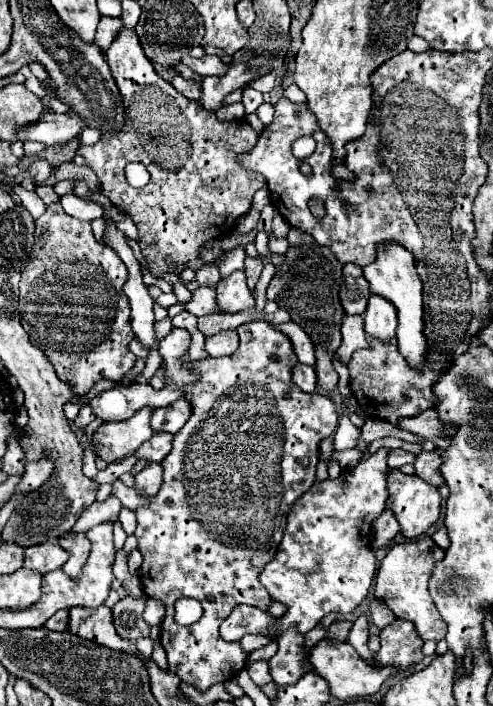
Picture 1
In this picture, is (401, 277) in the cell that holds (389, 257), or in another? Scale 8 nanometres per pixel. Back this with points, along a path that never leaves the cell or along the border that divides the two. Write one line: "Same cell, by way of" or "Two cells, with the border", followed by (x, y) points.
Same cell, by way of (402, 274)

